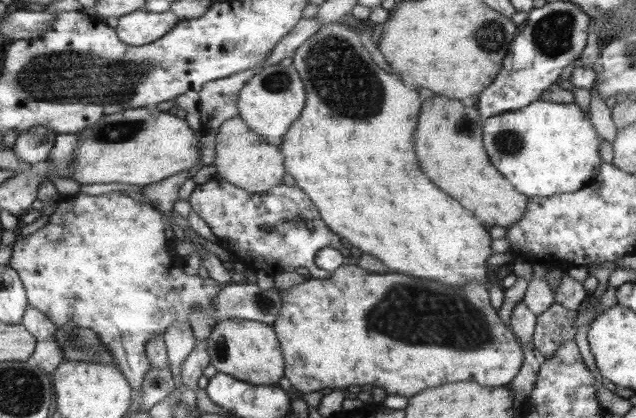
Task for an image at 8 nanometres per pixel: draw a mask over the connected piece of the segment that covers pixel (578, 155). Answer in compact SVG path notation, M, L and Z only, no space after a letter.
M542 98L525 109L489 118L483 144L491 164L523 194L551 197L577 192L601 165L601 136L591 126L589 114L575 104L545 102Z

